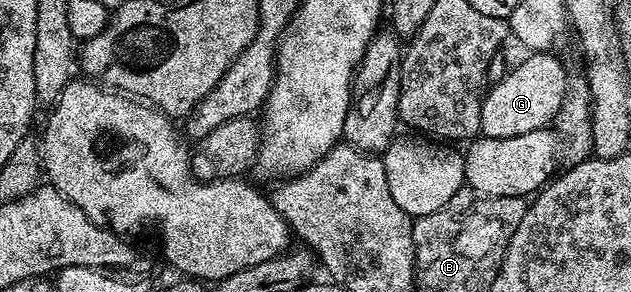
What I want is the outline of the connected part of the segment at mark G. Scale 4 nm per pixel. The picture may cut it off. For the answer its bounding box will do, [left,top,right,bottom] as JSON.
[480,53,568,139]

